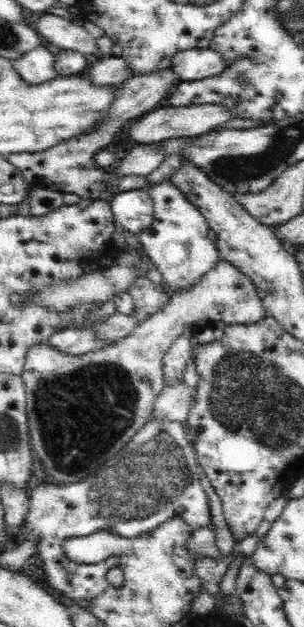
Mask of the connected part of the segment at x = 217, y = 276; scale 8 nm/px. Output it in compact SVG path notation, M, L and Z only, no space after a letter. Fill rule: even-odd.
M219 258L195 284L175 292L160 311L148 316L128 337L118 340L112 347L74 355L64 353L48 342L34 342L25 353L19 377L25 389L29 442L31 449L38 453L48 479L58 484L69 484L88 477L98 465L122 451L124 445L148 423L154 403L163 389L164 356L180 335L218 321L229 325L251 324L264 314L265 307L252 278L238 266Z

